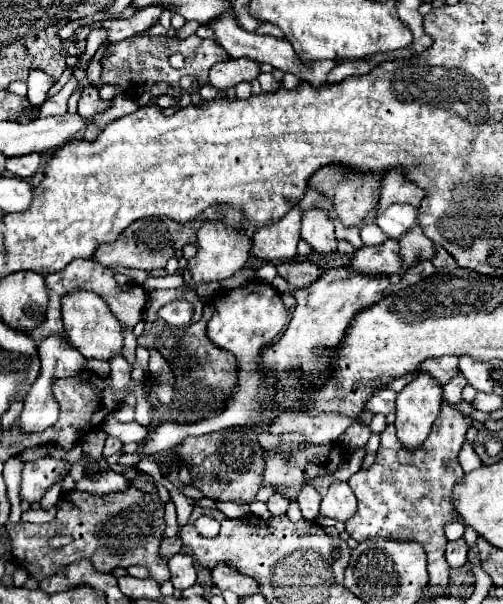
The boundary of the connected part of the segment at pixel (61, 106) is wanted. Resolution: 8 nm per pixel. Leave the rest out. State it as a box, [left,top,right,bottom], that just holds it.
[36,76,77,118]

